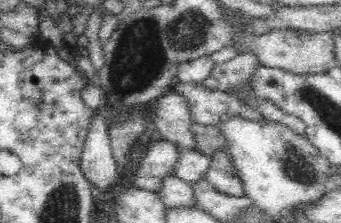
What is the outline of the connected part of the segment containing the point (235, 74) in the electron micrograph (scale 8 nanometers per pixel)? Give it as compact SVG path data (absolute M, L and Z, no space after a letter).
M238 54L233 59L214 67L212 73L201 83L208 91L232 87L244 87L260 62L252 54Z

